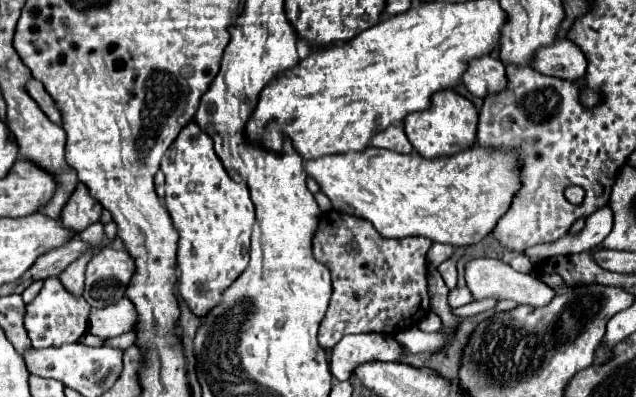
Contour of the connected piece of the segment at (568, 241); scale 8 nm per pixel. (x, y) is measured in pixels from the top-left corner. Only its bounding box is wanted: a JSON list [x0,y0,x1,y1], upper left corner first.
[524,206,614,258]

